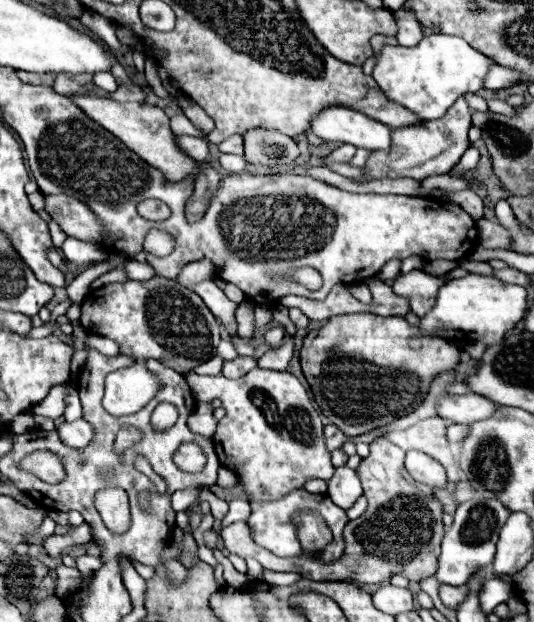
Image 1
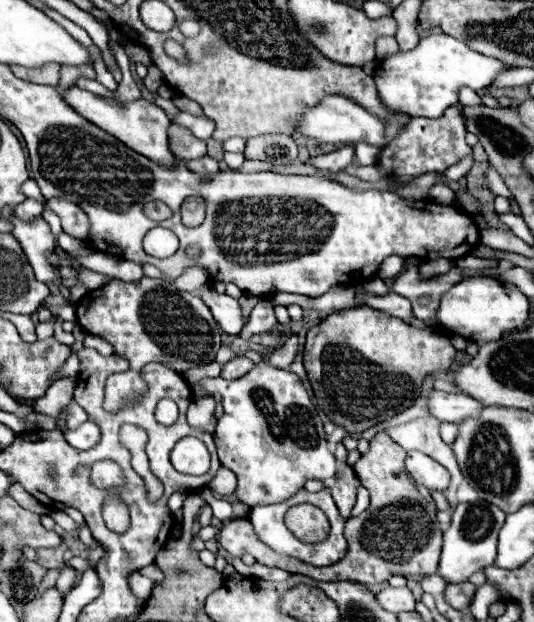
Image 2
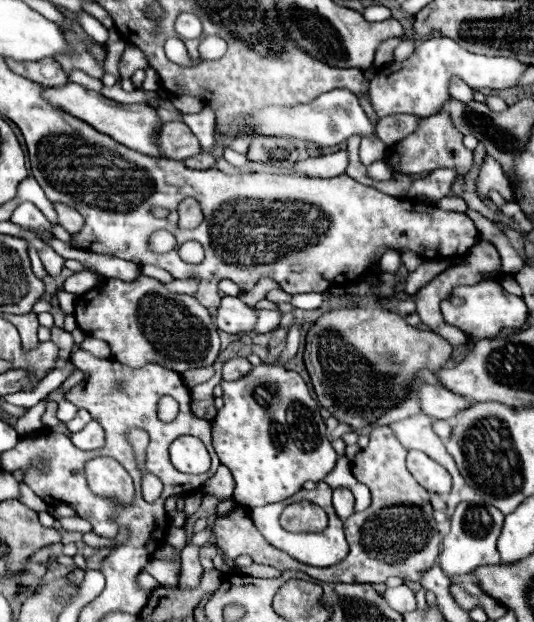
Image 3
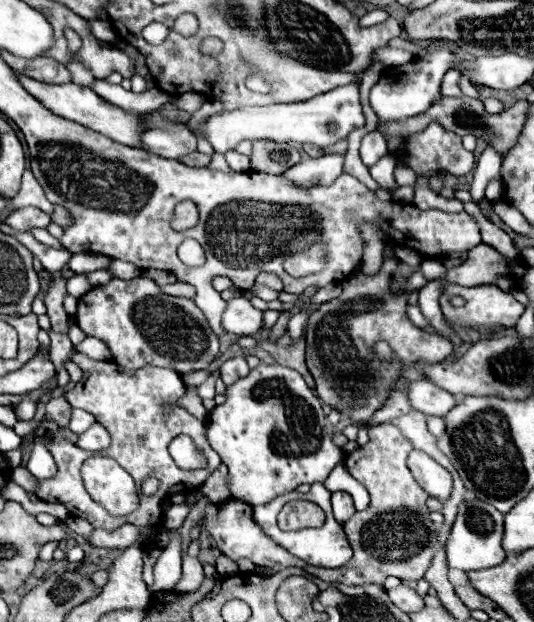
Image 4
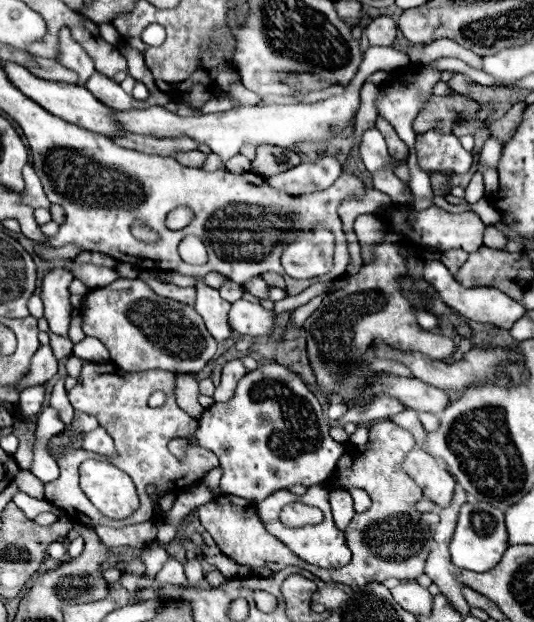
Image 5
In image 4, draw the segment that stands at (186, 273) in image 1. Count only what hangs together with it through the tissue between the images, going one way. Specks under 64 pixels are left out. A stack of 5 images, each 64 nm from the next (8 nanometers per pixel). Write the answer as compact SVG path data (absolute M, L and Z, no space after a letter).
M176 282L176 284L166 284L166 286L160 286L162 292L170 294L170 296L188 296L188 298L194 298L196 296L196 288L186 284L186 282Z

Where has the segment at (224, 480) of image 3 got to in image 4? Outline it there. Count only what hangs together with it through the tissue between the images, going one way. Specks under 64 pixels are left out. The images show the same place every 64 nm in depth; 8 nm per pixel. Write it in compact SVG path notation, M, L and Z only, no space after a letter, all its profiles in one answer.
M224 464L218 466L218 470L200 486L200 490L204 492L206 498L210 498L214 504L224 502L224 496L232 496L230 494L230 486L228 486L228 468Z

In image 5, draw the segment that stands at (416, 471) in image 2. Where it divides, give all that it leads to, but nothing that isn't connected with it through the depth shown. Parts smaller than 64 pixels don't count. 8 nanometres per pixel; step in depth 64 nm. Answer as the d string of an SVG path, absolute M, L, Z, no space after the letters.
M414 448L412 452L406 454L406 458L402 462L402 468L422 488L424 498L432 500L440 508L444 508L452 500L454 478L428 452L422 452L420 448Z

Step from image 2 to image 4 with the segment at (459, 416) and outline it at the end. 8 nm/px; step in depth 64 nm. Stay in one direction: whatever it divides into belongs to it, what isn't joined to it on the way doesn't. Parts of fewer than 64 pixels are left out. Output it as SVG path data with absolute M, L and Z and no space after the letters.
M428 380L412 382L406 390L408 390L408 398L410 398L412 406L426 416L444 418L458 404L456 396L452 396L444 388L436 388L436 384L432 384Z

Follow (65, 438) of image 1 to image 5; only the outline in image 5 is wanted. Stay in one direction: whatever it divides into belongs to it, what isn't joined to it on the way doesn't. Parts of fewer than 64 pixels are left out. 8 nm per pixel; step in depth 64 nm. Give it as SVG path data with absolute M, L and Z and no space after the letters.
M102 426L84 434L82 448L90 450L90 452L96 452L96 454L102 454L102 456L108 456L108 458L114 458L114 442Z

